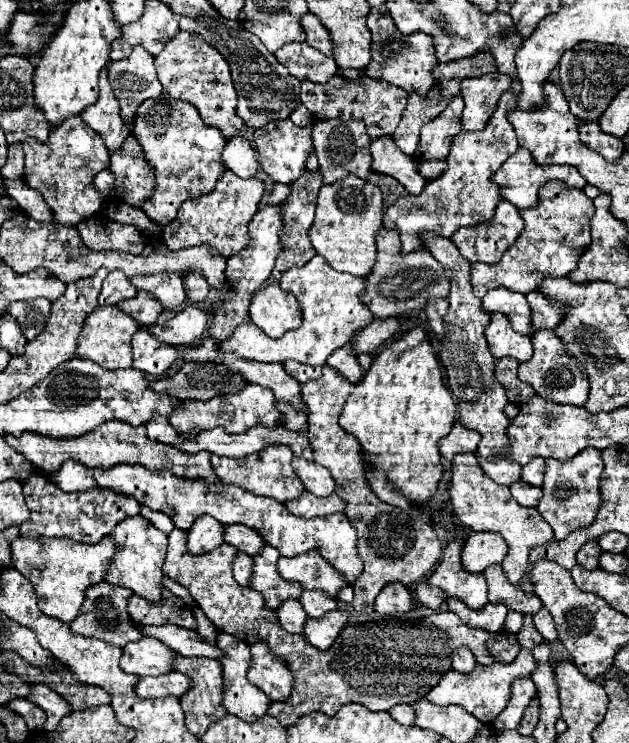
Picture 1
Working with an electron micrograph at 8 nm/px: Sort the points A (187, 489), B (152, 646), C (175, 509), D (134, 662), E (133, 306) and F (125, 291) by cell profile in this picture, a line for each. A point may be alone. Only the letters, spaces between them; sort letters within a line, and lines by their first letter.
A C
B D
E
F

